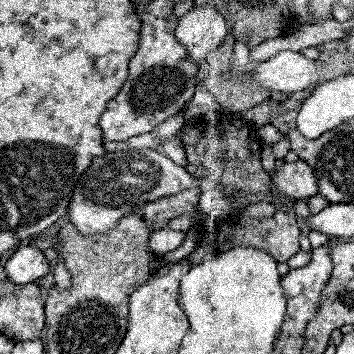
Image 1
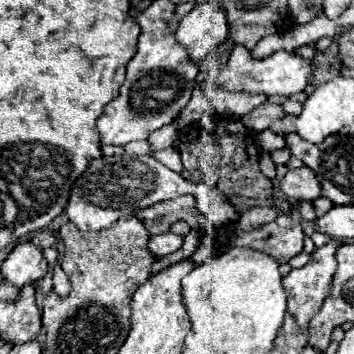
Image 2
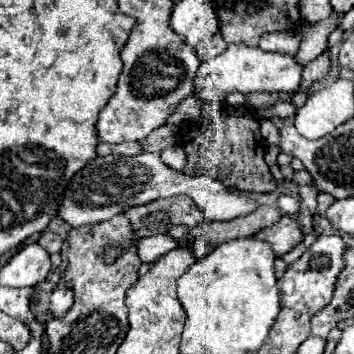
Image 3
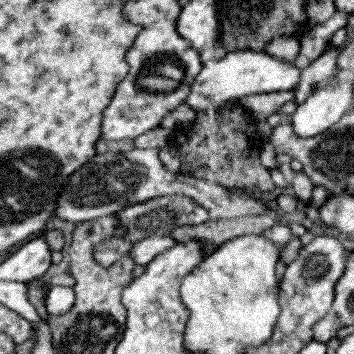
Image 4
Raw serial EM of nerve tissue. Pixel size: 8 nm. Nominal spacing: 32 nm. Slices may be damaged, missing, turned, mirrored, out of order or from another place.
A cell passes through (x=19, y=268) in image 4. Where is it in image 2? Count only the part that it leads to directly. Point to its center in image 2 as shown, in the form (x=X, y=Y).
(x=27, y=265)

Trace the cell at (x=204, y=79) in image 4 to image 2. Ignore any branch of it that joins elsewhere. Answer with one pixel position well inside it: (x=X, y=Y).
(x=285, y=74)

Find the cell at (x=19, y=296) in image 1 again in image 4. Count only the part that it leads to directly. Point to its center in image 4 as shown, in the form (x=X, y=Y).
(x=6, y=320)

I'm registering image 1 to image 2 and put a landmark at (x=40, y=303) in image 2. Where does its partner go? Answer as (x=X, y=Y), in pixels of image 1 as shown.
(x=42, y=300)

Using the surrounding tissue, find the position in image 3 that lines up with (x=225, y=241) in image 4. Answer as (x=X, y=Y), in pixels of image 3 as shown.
(x=218, y=243)

